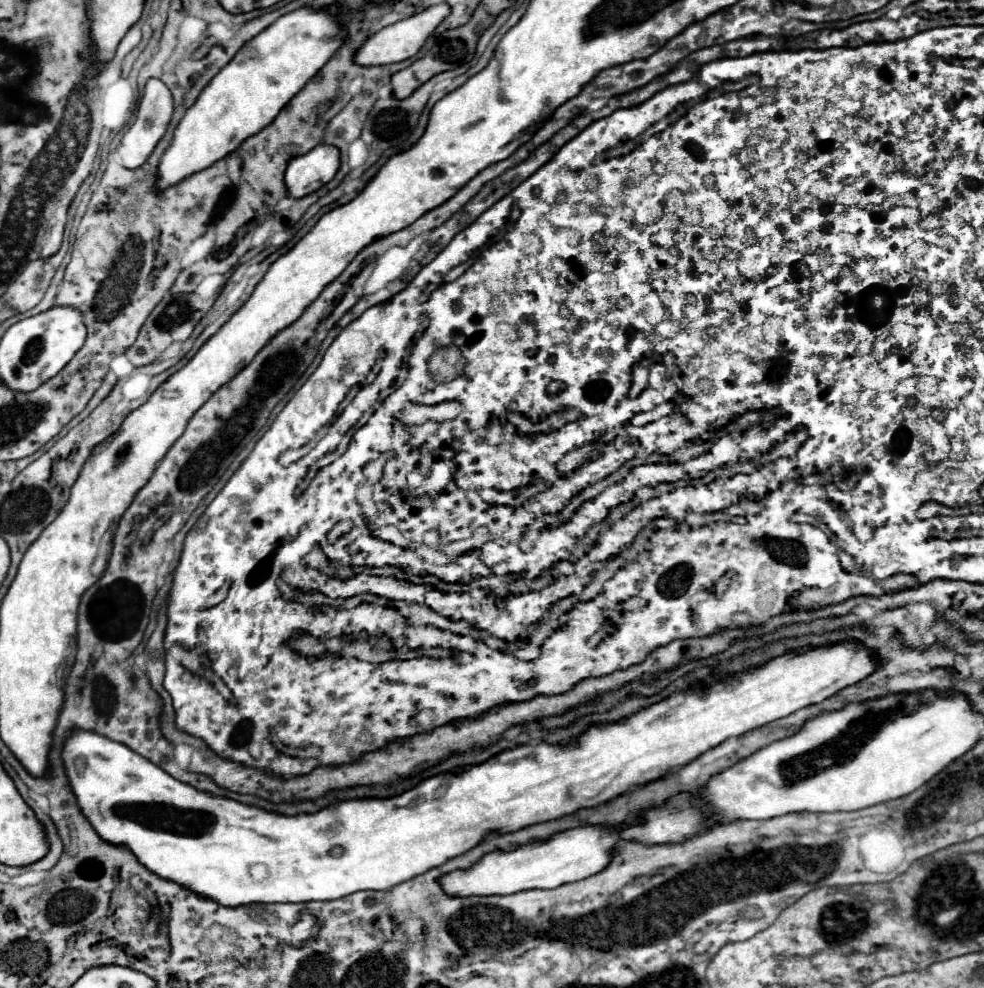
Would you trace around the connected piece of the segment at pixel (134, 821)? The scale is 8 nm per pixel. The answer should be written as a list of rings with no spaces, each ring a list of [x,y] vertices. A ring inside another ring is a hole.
[[[853,640],[847,642],[837,642],[837,644],[827,644],[827,646],[811,646],[805,650],[797,650],[797,652],[785,652],[779,658],[773,658],[757,668],[751,668],[747,672],[735,674],[735,676],[723,676],[721,680],[717,680],[713,686],[705,688],[705,690],[677,690],[673,694],[669,694],[665,700],[651,704],[649,708],[643,708],[619,722],[611,722],[611,724],[589,724],[583,734],[569,744],[547,744],[547,742],[539,742],[539,744],[521,744],[515,746],[511,750],[503,750],[497,756],[491,756],[489,760],[485,760],[483,764],[473,764],[473,766],[463,766],[461,774],[453,774],[453,772],[445,772],[445,774],[437,774],[431,778],[421,780],[417,786],[413,786],[411,790],[405,790],[397,796],[391,798],[353,798],[353,800],[341,800],[337,804],[331,804],[327,808],[321,808],[315,814],[295,814],[295,816],[285,816],[285,814],[277,814],[271,810],[263,810],[251,804],[243,804],[237,802],[233,798],[223,798],[223,796],[213,796],[209,792],[201,792],[185,782],[175,780],[173,776],[169,776],[163,768],[151,764],[149,760],[143,760],[143,756],[139,756],[137,752],[133,752],[131,748],[127,748],[125,744],[107,740],[105,736],[95,736],[95,732],[79,732],[79,736],[71,736],[71,740],[67,740],[65,750],[63,750],[63,758],[65,758],[65,766],[67,766],[67,774],[71,778],[73,784],[73,792],[77,796],[77,804],[83,810],[83,814],[89,818],[89,822],[93,824],[93,828],[99,832],[99,836],[111,844],[125,844],[129,846],[137,860],[147,866],[151,872],[159,874],[161,878],[167,880],[175,880],[179,884],[183,884],[185,888],[197,892],[199,896],[207,896],[217,900],[223,906],[243,906],[243,904],[251,904],[251,902],[311,902],[311,900],[337,900],[343,896],[349,896],[353,892],[359,890],[387,890],[393,888],[395,884],[401,884],[403,880],[409,880],[417,874],[427,872],[429,868],[441,866],[443,862],[447,862],[453,856],[459,856],[467,850],[471,850],[473,846],[477,846],[489,832],[513,832],[519,830],[523,826],[529,824],[537,824],[537,822],[547,822],[547,820],[555,820],[561,816],[567,816],[579,808],[591,808],[591,806],[599,806],[623,792],[627,792],[629,788],[637,786],[637,784],[647,784],[659,776],[663,776],[667,770],[683,766],[693,762],[697,756],[705,754],[707,750],[719,746],[721,742],[725,742],[731,736],[739,736],[751,728],[769,724],[773,720],[779,720],[783,716],[789,716],[791,712],[805,708],[809,704],[819,704],[825,698],[837,694],[839,690],[843,690],[845,686],[857,684],[859,680],[867,678],[869,674],[873,674],[879,666],[879,660],[875,656],[875,652],[863,644],[857,644]],[[77,760],[85,762],[83,770],[77,768]]]

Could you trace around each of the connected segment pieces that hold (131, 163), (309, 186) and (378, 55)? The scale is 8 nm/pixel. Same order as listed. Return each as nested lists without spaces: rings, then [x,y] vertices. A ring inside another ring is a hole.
[[[151,78],[145,84],[145,92],[143,92],[143,98],[139,102],[139,108],[137,108],[137,114],[135,114],[135,122],[123,134],[123,138],[121,138],[119,146],[117,146],[117,154],[119,154],[121,164],[125,168],[139,168],[151,156],[151,152],[155,150],[157,142],[163,138],[171,116],[173,116],[173,96],[171,96],[169,88],[161,80]]]
[[[319,144],[311,152],[291,160],[285,172],[289,196],[303,198],[327,184],[339,170],[339,148]]]
[[[441,2],[441,4],[429,6],[421,12],[417,12],[415,16],[409,16],[405,20],[399,20],[399,22],[395,22],[395,24],[383,28],[383,30],[379,30],[355,54],[355,62],[361,64],[361,66],[383,66],[383,64],[401,62],[401,60],[407,60],[407,58],[415,56],[421,50],[421,46],[425,44],[425,40],[431,36],[431,32],[449,16],[449,12],[451,12],[451,6],[447,2]]]

